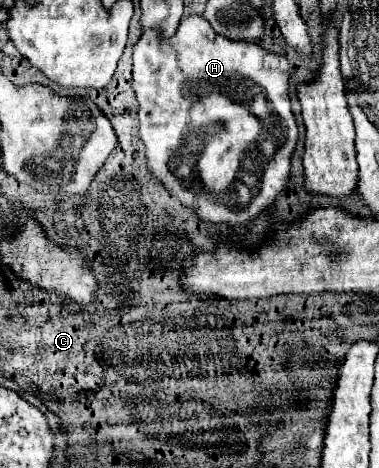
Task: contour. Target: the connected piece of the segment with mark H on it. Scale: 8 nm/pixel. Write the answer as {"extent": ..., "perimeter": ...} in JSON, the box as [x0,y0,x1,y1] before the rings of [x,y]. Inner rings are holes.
{"extent":[132,16,298,226],"perimeter":[[[186,16],[182,18],[178,30],[174,36],[164,38],[158,30],[144,30],[142,38],[134,46],[134,80],[132,88],[136,92],[136,98],[140,102],[140,138],[146,146],[146,156],[148,156],[148,168],[152,170],[154,176],[158,176],[168,190],[172,190],[184,206],[190,206],[196,210],[196,214],[206,220],[206,222],[224,222],[230,226],[246,224],[248,220],[256,218],[262,210],[266,210],[278,196],[278,192],[284,190],[288,176],[290,176],[290,158],[294,152],[294,144],[298,138],[298,128],[292,112],[292,104],[288,98],[288,78],[290,78],[290,66],[284,56],[266,52],[258,44],[242,42],[242,40],[230,40],[222,34],[216,34],[210,22],[202,16]],[[254,144],[254,158],[246,158],[248,146]]]}

